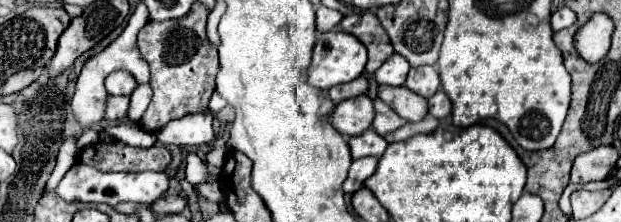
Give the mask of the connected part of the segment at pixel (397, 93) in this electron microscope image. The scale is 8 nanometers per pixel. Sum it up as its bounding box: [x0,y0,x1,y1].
[379,87,427,121]

